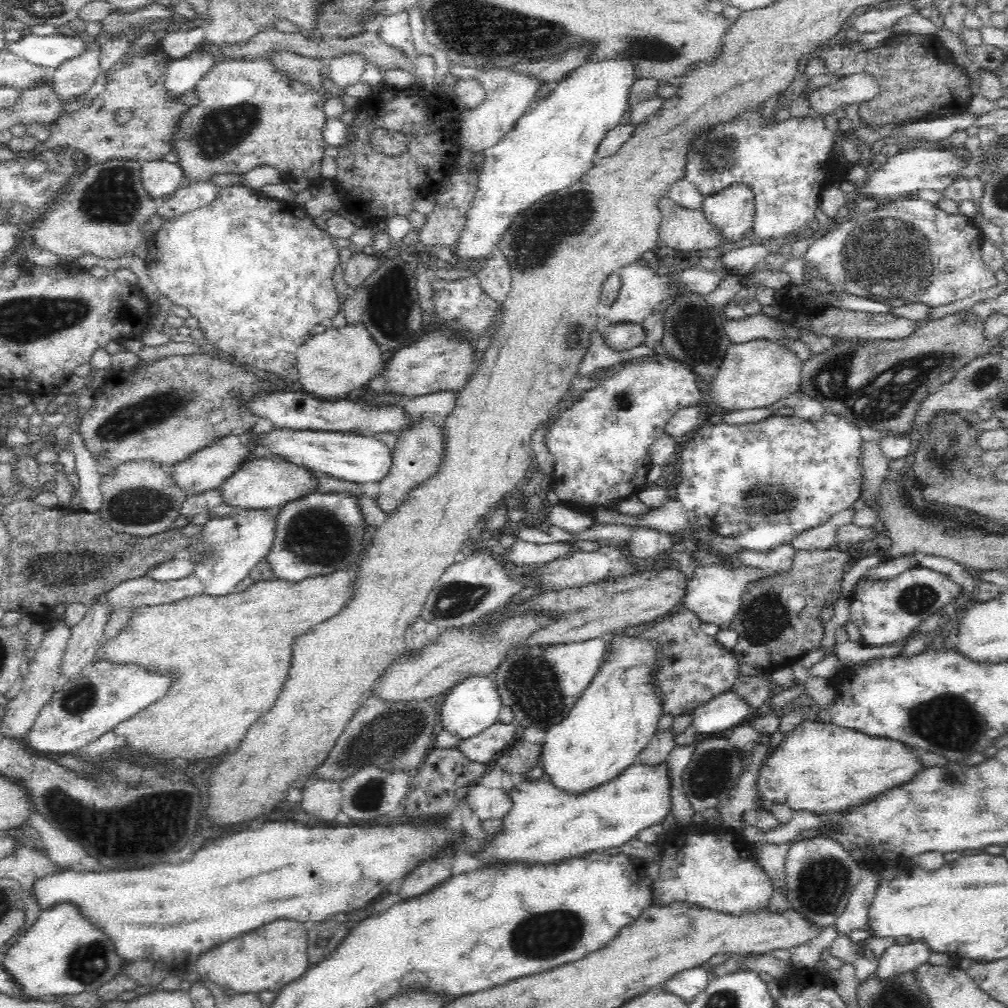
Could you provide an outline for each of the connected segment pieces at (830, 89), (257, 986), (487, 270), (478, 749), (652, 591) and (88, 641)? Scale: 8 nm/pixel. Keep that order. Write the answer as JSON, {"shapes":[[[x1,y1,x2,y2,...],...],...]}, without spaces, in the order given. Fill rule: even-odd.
{"shapes":[[[851,73,816,89,811,94,812,109,822,118,828,117,845,105,868,102,879,92,880,87,871,73]],[[276,920,272,924,264,924,248,934,232,938,224,944,216,944,203,952,195,962,196,971,204,980,224,990,232,990,236,995,264,990,278,992,312,966,307,951,308,927,294,920]],[[498,253,491,255,477,275,487,293,502,303,511,286,508,263,503,256]],[[497,723,472,739,460,740,457,746,474,762,487,763,500,752,506,752,518,743,518,725]],[[676,568,642,571,635,569,615,577,606,578,598,583,587,583,576,587,565,587,559,591,547,591,526,601,526,606,538,609,551,609,556,613,571,614,558,620,556,624,536,633,524,644,568,644,573,641,590,640,592,637,607,637,616,630,626,629,661,620,684,607,688,594,688,576]],[[108,593,93,599,82,621,72,627,71,639,61,668,62,675,73,676,95,660,97,645,101,643,108,618,114,614,116,608,114,603,110,603]]]}

